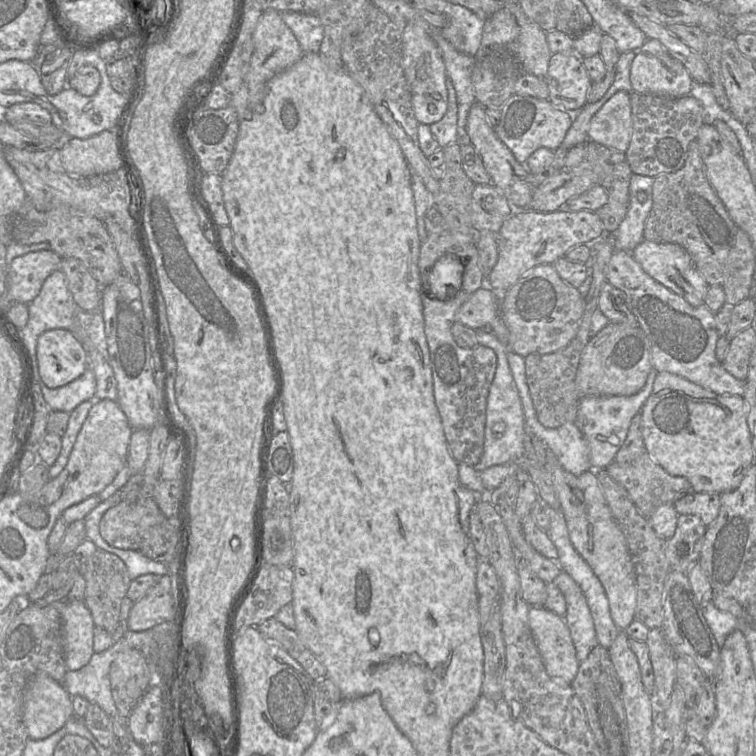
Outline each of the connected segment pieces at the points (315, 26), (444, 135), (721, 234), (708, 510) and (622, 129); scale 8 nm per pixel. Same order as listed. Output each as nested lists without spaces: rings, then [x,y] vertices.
[[[281,12],[285,24],[298,40],[303,53],[318,52],[324,37],[324,27],[318,16],[302,12]]]
[[[447,79],[449,110],[444,117],[430,125],[430,131],[441,147],[449,144],[460,144],[461,141],[467,140],[466,125],[470,108],[467,111],[467,105],[459,105],[459,113],[455,104],[455,97],[458,96],[454,91],[451,81]]]
[[[697,139],[691,142],[686,161],[681,169],[655,177],[652,200],[652,208],[644,225],[643,236],[645,240],[675,243],[684,248],[709,286],[721,286],[726,279],[733,280],[738,277],[737,251],[732,249],[735,248],[733,245],[733,235],[737,232],[738,226],[731,219],[707,178],[701,148]]]
[[[690,492],[673,503],[679,514],[698,516],[707,526],[719,514],[720,494],[716,492]]]
[[[629,92],[615,93],[593,116],[588,131],[591,142],[625,152],[629,147],[633,117]]]

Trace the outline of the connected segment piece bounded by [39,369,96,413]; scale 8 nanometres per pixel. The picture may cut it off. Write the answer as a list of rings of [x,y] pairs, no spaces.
[[[91,369],[69,384],[49,388],[39,383],[39,390],[52,410],[71,413],[83,402],[92,399],[96,393],[96,378]]]

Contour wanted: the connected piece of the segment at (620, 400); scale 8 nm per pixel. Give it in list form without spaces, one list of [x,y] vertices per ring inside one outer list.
[[[652,369],[645,386],[637,394],[631,396],[585,396],[580,398],[575,424],[590,445],[590,463],[593,470],[606,469],[614,462],[617,452],[627,437],[633,418],[640,413],[651,394],[657,374],[659,373]]]

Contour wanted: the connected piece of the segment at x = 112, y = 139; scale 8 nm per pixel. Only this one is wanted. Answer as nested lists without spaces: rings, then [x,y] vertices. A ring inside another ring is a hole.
[[[124,127],[105,130],[85,139],[72,138],[60,149],[64,169],[75,176],[88,177],[114,172],[121,168],[124,170],[132,168],[125,150],[123,129]]]

